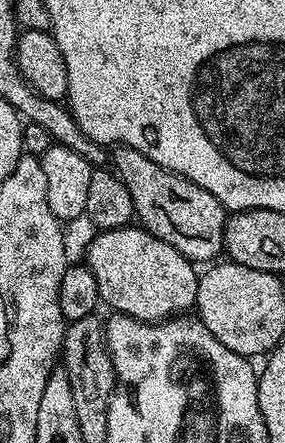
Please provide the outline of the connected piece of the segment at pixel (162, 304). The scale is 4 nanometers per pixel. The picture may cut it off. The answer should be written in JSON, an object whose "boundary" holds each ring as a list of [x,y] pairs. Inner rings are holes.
{"boundary":[[[137,224],[94,235],[89,242],[87,264],[91,272],[95,272],[101,302],[109,305],[113,312],[156,324],[196,307],[198,271],[193,271],[196,270],[194,263],[171,248],[171,244]]]}

